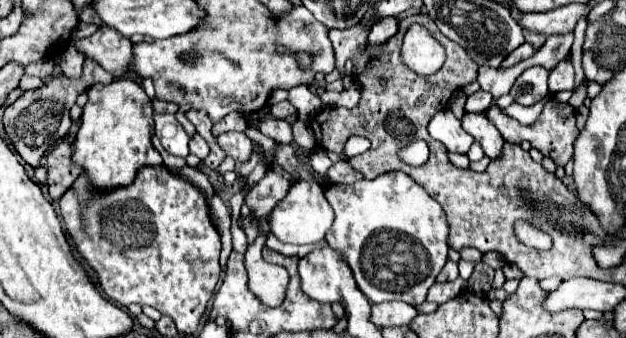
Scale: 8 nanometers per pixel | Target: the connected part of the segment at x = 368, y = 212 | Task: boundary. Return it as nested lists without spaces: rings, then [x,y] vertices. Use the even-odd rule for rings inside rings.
[[[387,172],[375,180],[359,180],[355,184],[325,182],[321,186],[335,210],[335,222],[325,240],[345,256],[361,292],[373,304],[393,300],[403,300],[413,306],[423,304],[427,290],[435,284],[435,278],[445,266],[449,252],[449,224],[441,204],[435,202],[413,178],[403,172]]]

